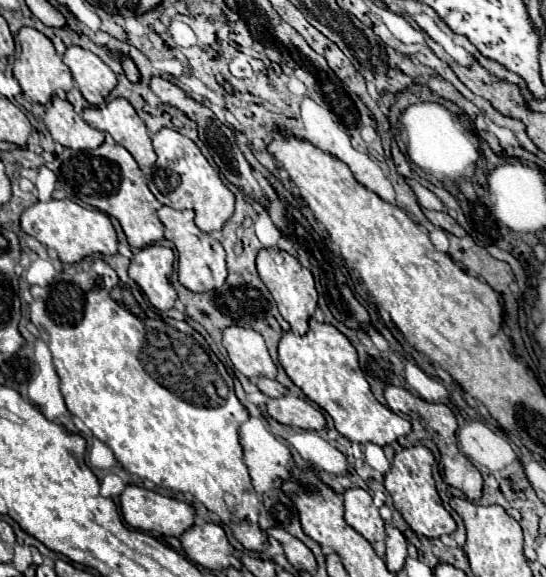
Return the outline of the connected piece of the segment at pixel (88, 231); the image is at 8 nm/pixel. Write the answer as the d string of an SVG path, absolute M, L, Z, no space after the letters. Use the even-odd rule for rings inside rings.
M55 200L49 202L37 202L29 206L21 214L21 228L35 236L43 246L57 250L61 262L79 262L85 256L91 254L103 254L113 256L117 254L117 232L109 220L107 214L95 208L83 208L71 200Z

